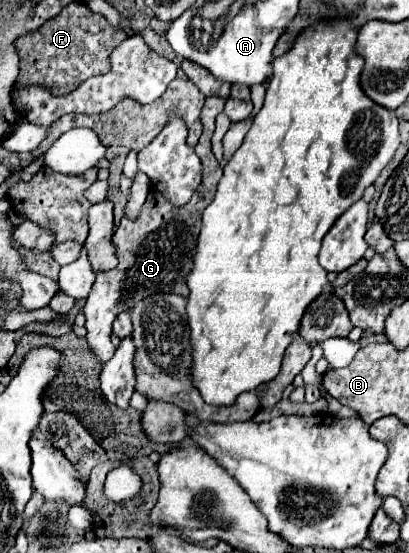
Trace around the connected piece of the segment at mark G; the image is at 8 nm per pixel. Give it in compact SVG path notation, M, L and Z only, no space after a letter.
M208 96L206 104L202 108L204 130L194 148L202 160L202 184L194 192L192 202L188 202L182 208L174 208L164 196L152 192L152 194L148 194L148 200L142 208L138 220L132 222L132 220L124 218L114 232L112 242L116 244L116 256L120 258L120 264L110 272L96 274L96 282L94 282L92 292L84 306L86 332L88 332L86 340L88 340L88 346L94 354L94 358L98 358L100 364L106 364L114 354L114 346L110 342L110 332L112 332L112 322L116 320L116 316L122 310L128 310L138 300L142 300L150 294L156 294L156 292L172 292L172 294L188 296L186 276L190 274L192 260L186 260L186 250L190 250L188 256L194 254L196 238L200 232L198 230L200 216L202 216L204 208L212 202L218 180L222 178L222 168L212 154L210 138L214 132L214 118L216 118L216 114L220 114L224 110L224 102L226 102L226 98Z

